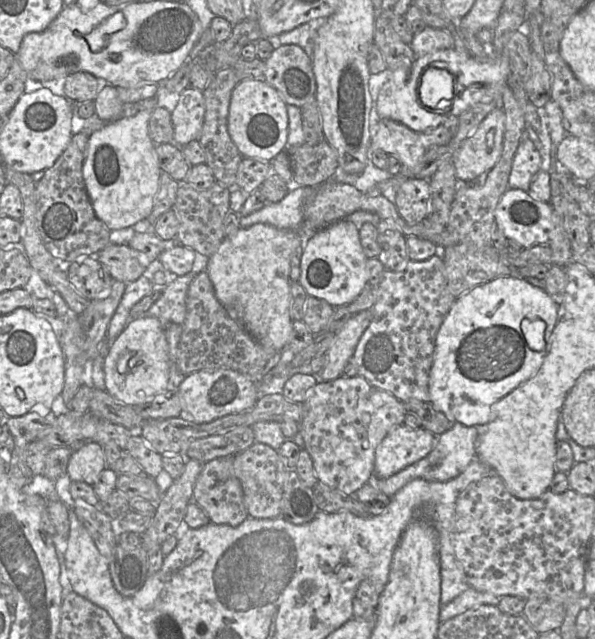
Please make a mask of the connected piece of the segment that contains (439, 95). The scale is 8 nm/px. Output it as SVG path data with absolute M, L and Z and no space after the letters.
M429 68L422 76L419 87L418 97L420 102L430 108L435 108L440 100L449 99L452 102L454 96L454 77L445 69Z

